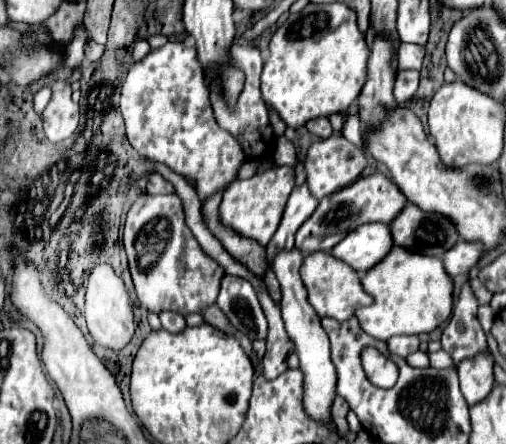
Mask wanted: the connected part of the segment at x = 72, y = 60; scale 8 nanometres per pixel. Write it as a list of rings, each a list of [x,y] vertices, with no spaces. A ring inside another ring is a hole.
[[[79,23],[79,25],[75,27],[73,39],[69,41],[69,45],[67,45],[67,49],[65,49],[65,61],[67,61],[67,65],[69,65],[71,69],[75,69],[75,67],[83,61],[83,47],[85,47],[87,41],[89,41],[87,29],[85,29],[83,23]]]

